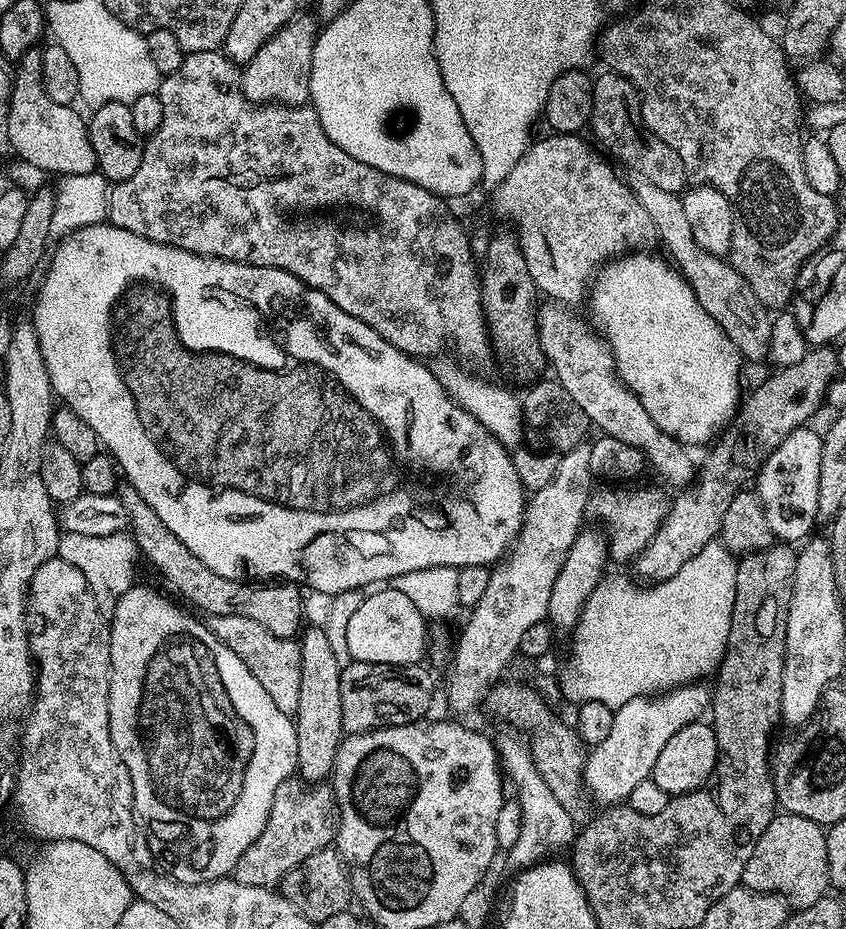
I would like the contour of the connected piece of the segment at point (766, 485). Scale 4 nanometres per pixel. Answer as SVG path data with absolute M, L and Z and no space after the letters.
M811 427L795 428L782 443L769 454L754 477L754 488L770 522L773 537L780 542L804 542L813 535L812 527L818 524L818 478L820 477L821 433L811 432Z

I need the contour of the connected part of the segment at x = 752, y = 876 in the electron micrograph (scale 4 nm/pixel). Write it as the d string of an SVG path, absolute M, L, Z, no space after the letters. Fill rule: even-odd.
M781 811L770 826L766 826L766 834L758 838L758 846L754 846L750 862L746 862L742 884L755 892L774 892L783 896L792 910L814 906L818 898L830 892L825 829L810 818Z

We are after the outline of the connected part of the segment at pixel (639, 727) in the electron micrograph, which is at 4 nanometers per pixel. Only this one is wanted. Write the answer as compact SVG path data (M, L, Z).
M707 683L683 684L681 688L669 688L663 694L639 696L615 709L614 726L610 729L610 735L604 741L591 745L584 762L584 787L597 805L616 806L627 801L630 790L634 790L638 782L651 777L654 762L659 752L666 747L666 742L670 742L670 738L674 738L682 726L697 723L703 717L700 715L709 711L710 688L704 684Z

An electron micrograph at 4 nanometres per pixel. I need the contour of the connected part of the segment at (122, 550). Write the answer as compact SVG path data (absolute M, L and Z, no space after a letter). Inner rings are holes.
M127 531L105 536L64 532L58 542L56 556L70 562L70 566L78 566L78 570L82 570L82 578L86 578L94 594L94 602L98 602L98 610L106 618L111 617L122 594L126 594L134 586L132 574L136 570L138 553L136 544Z

